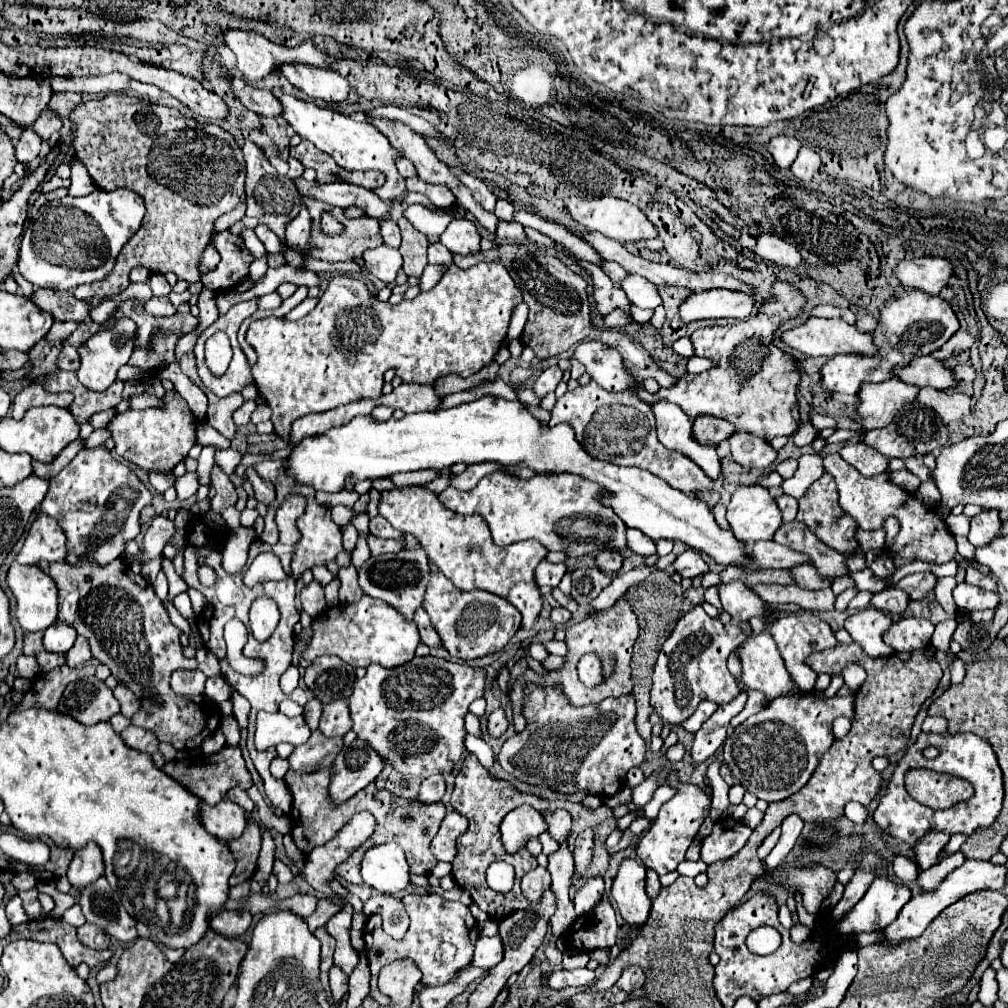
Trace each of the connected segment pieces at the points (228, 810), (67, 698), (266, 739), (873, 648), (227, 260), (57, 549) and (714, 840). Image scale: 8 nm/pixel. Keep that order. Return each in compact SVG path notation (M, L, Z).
M226 800L226 802L218 802L216 806L202 806L200 810L200 820L204 824L204 828L214 834L216 838L220 838L222 842L230 842L234 838L240 838L242 832L246 830L246 812Z
M92 676L70 682L70 686L66 686L62 694L62 702L58 704L56 712L72 716L84 726L92 726L118 714L120 706L118 700L112 696L112 690L102 680Z
M262 712L256 720L254 746L258 751L264 751L280 742L298 746L298 744L304 744L308 738L310 738L310 728L308 728L304 716L286 718L280 712L276 712L276 714Z
M868 606L852 614L846 620L844 628L850 632L852 640L860 644L868 656L880 658L880 656L890 656L894 652L892 646L884 642L884 634L888 632L890 626L892 626L892 618L888 614Z
M218 232L213 238L213 244L220 254L220 262L214 270L200 278L202 286L208 290L228 290L238 286L242 278L248 276L248 266L252 262L244 240L230 232Z
M40 514L32 522L16 562L20 564L38 564L40 560L58 562L58 560L64 560L66 554L68 554L66 534L62 526L54 518Z
M726 818L724 822L716 822L712 834L702 842L702 860L706 864L714 864L718 860L734 856L750 838L752 828L748 828L738 818Z

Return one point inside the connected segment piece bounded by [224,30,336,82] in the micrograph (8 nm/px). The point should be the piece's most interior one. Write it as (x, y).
(257, 57)

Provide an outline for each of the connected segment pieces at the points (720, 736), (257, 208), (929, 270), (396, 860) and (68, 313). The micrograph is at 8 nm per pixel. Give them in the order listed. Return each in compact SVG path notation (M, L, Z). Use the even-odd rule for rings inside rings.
M742 692L730 704L720 706L714 712L714 716L710 716L708 722L696 732L696 740L694 740L694 746L692 746L694 766L700 764L702 760L706 760L708 756L712 756L722 746L722 742L728 736L730 720L744 710L744 704L746 704L746 692Z
M246 142L242 146L242 150L244 150L246 168L248 168L248 174L246 174L246 206L248 206L248 210L246 210L246 214L258 218L260 224L268 226L284 242L286 224L300 212L300 192L290 178L286 178L286 176L280 178L276 168L270 164L270 160L264 156L264 152L256 144Z
M904 258L894 268L894 276L906 290L922 290L938 296L952 276L952 264L942 258Z
M380 844L366 850L362 878L368 886L384 894L396 894L408 886L408 862L398 844Z
M38 288L32 296L40 310L50 312L56 322L84 322L90 316L90 306L84 300L74 298L68 290L46 290Z

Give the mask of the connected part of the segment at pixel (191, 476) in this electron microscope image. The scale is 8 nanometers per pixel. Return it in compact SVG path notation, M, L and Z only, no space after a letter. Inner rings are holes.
M188 472L184 476L176 479L174 487L177 491L178 500L187 500L196 494L199 488L196 472Z

